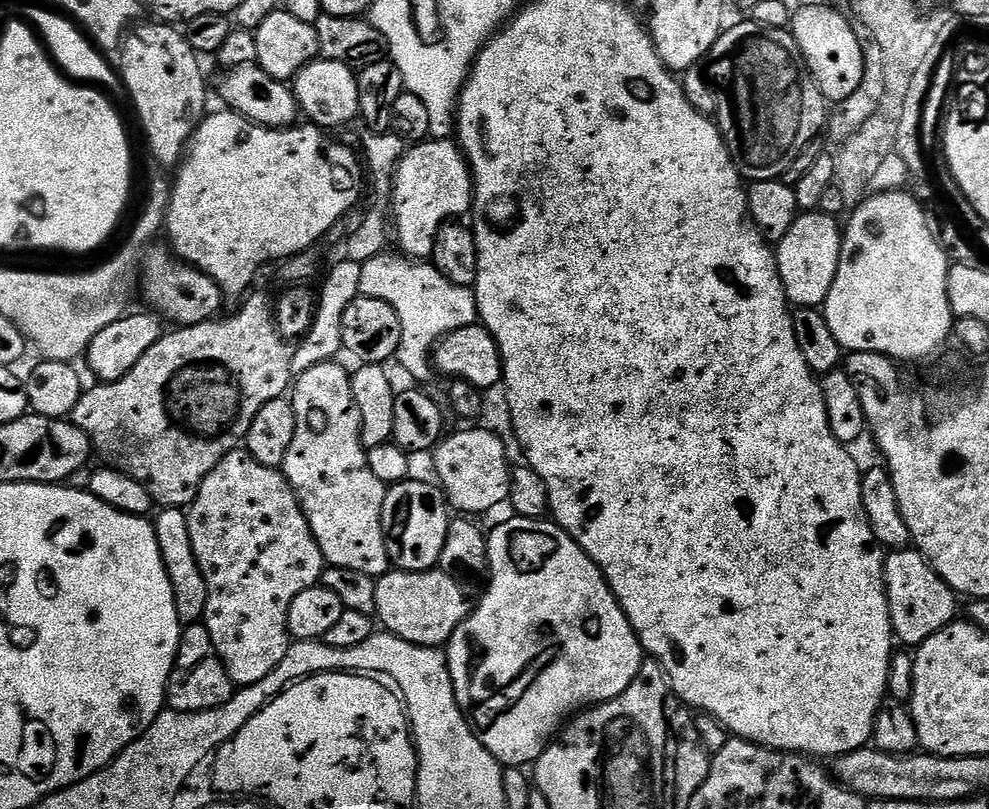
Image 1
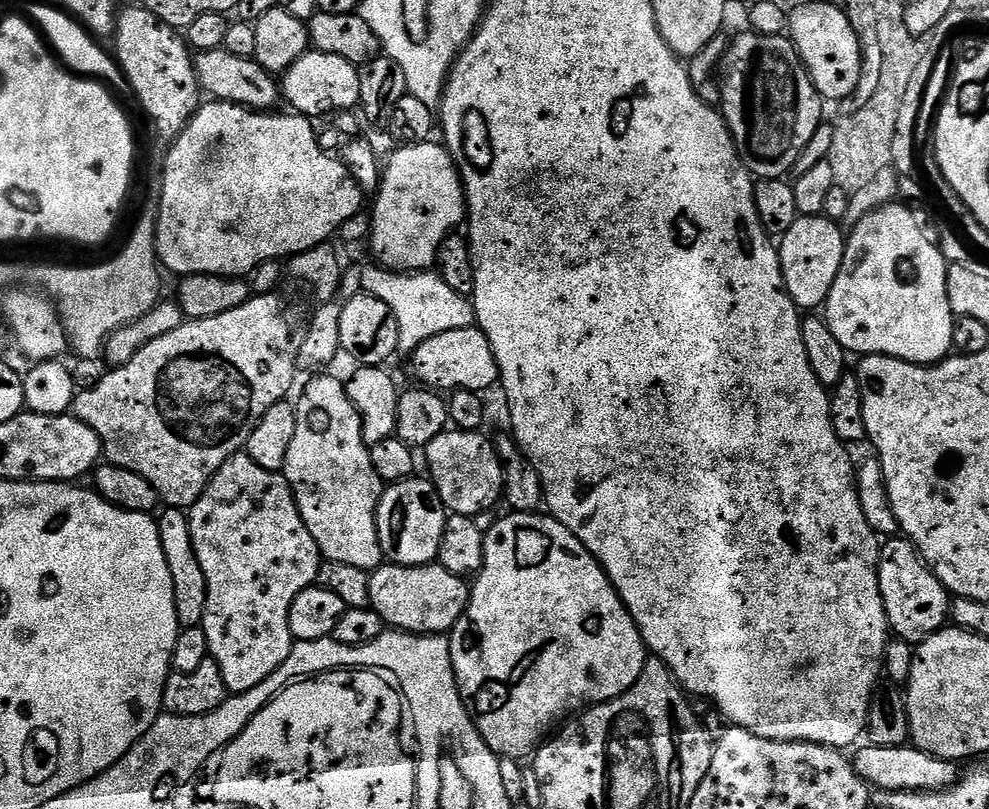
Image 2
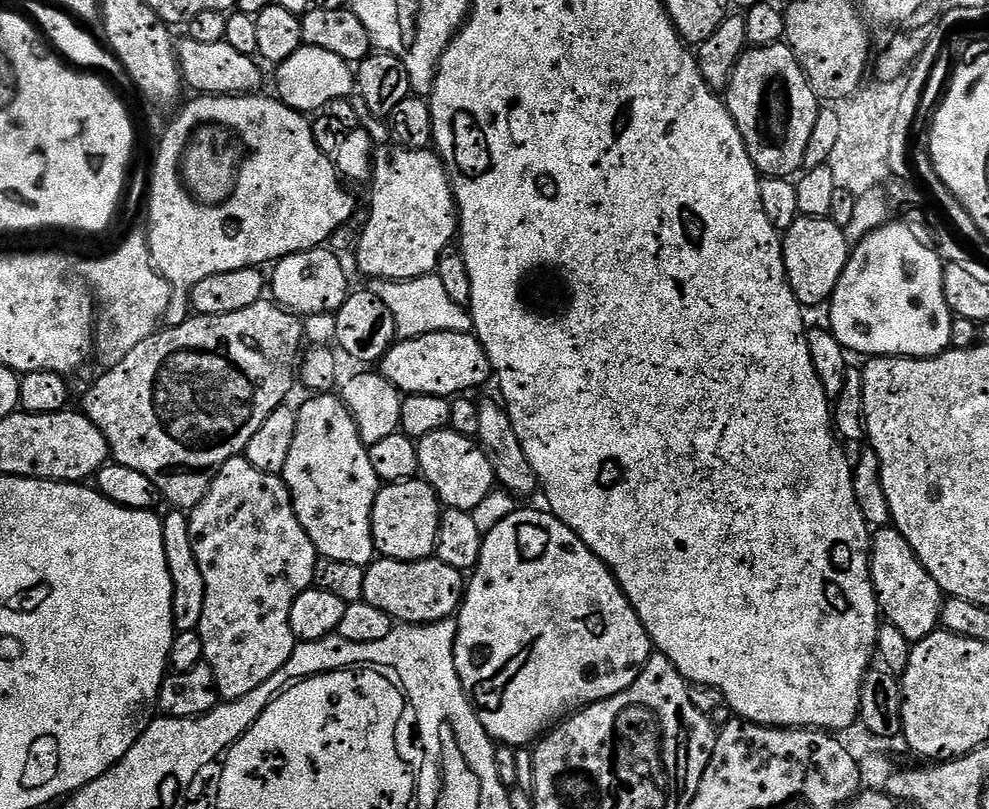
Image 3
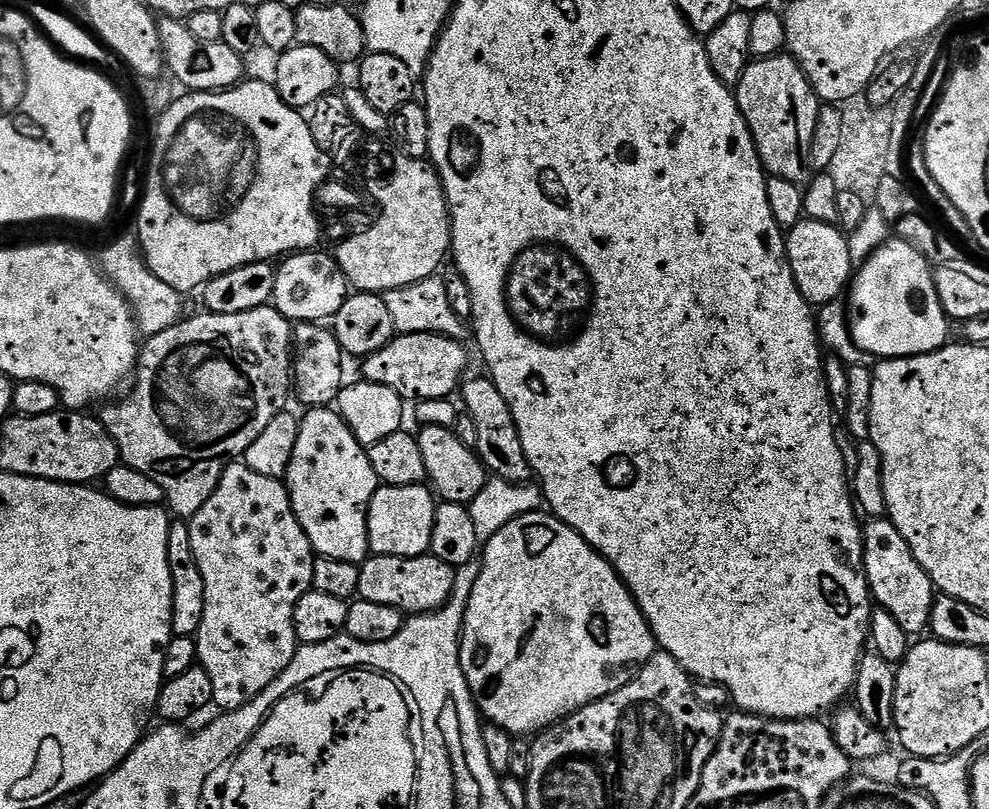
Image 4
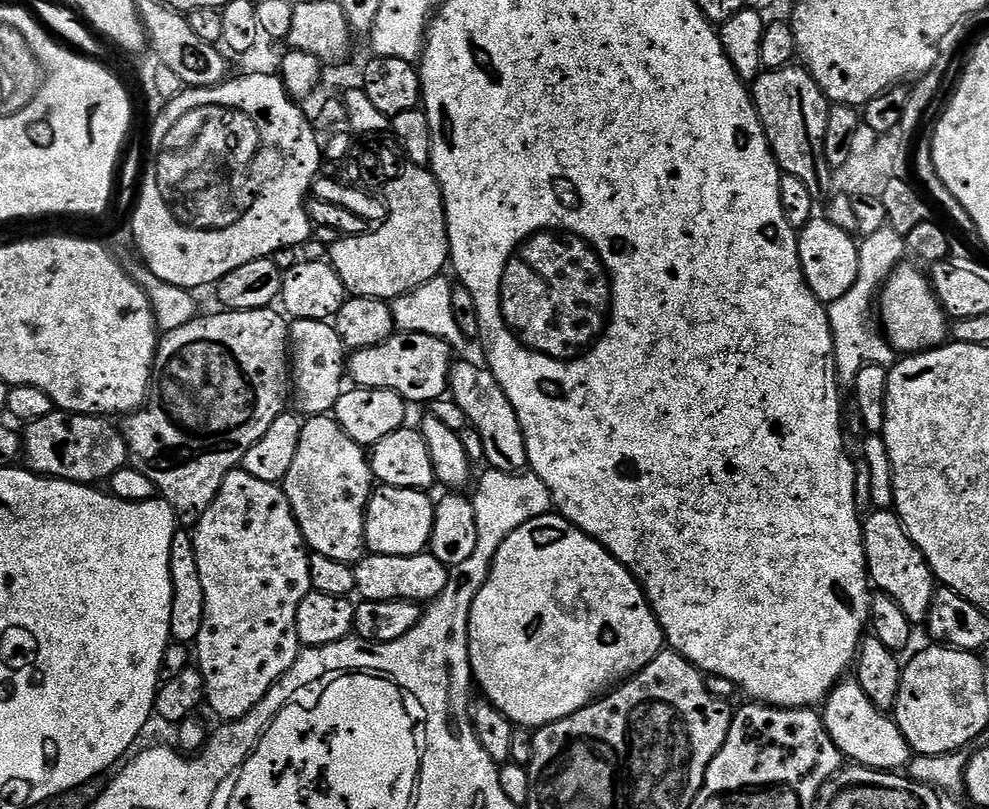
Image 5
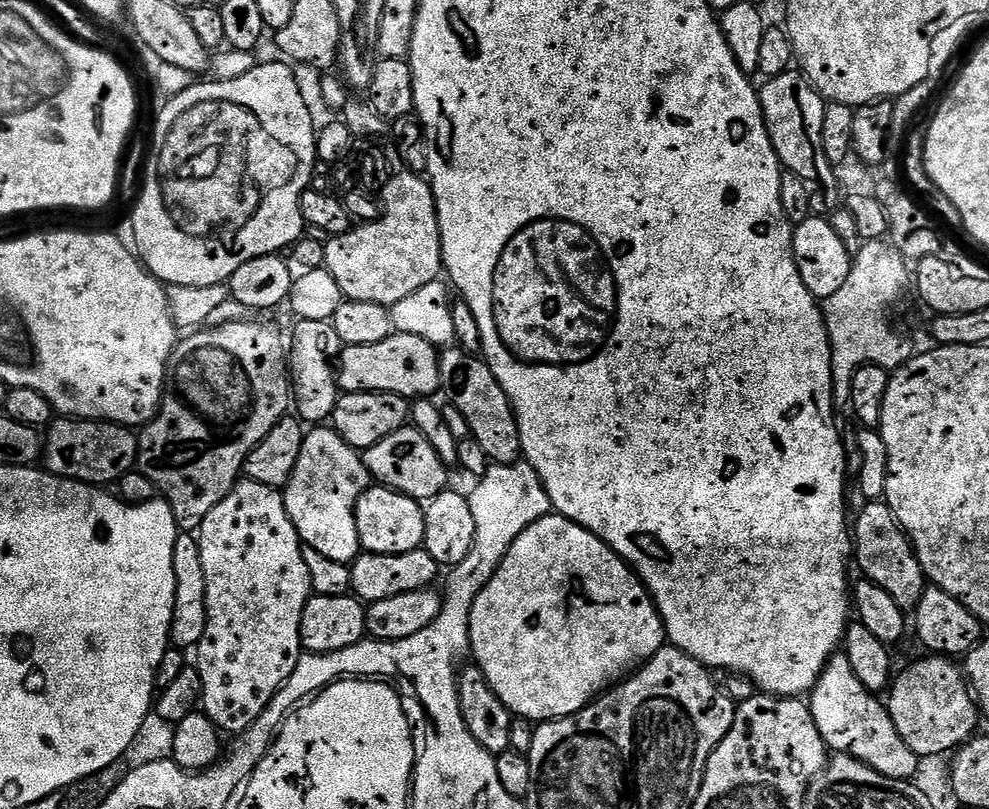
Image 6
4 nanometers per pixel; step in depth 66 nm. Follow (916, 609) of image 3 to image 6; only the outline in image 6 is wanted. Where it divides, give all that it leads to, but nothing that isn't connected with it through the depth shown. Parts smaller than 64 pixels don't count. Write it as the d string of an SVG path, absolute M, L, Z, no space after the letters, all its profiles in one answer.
M868 502L863 505L860 517L854 520L854 560L860 563L860 568L865 577L873 580L905 614L915 613L918 602L922 598L926 587L924 568L920 565L920 559L916 557L916 549L912 547L896 516L884 502Z

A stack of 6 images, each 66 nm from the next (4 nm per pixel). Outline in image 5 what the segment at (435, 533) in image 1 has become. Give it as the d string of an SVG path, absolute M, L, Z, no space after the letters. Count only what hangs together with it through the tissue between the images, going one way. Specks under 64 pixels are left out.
M380 486L368 500L368 513L364 516L364 542L372 554L391 556L417 556L432 542L432 527L436 506L427 491L406 490Z

